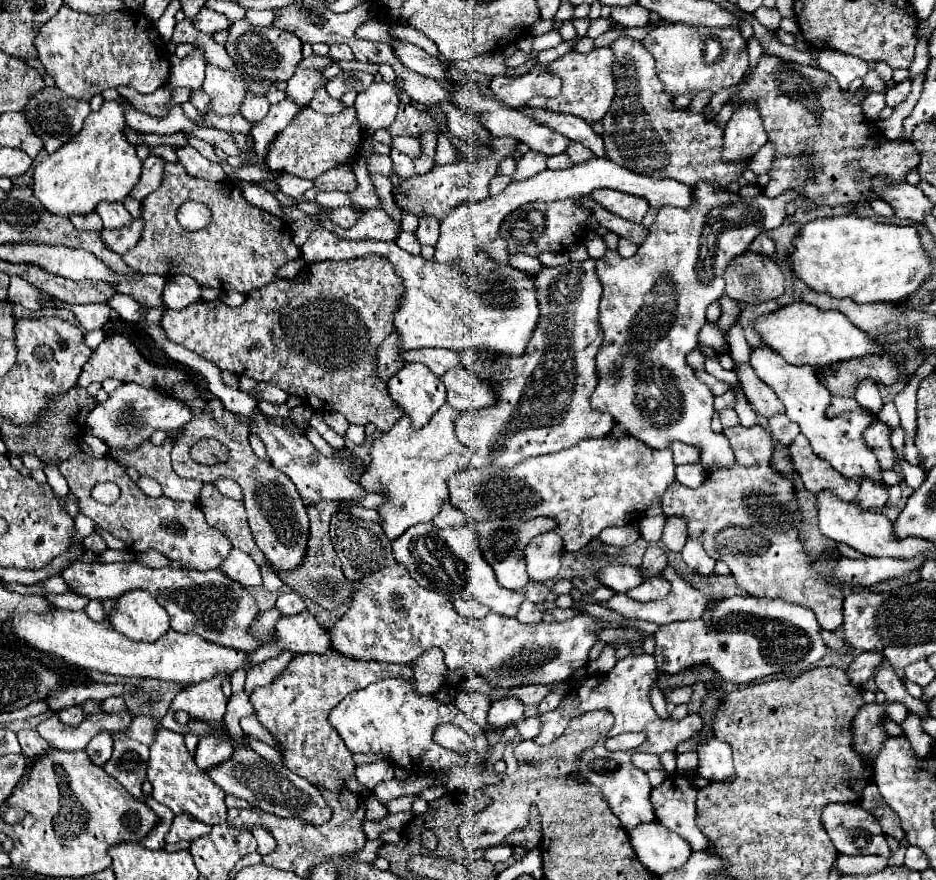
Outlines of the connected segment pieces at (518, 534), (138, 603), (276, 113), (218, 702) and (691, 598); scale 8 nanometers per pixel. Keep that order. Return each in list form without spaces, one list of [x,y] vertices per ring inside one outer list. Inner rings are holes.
[[[495,518],[489,522],[473,522],[473,526],[477,526],[479,530],[479,544],[483,550],[485,560],[491,564],[491,568],[495,570],[495,576],[499,580],[499,584],[503,588],[509,590],[519,590],[529,582],[529,576],[525,572],[525,564],[523,564],[523,550],[525,546],[539,534],[545,532],[553,532],[559,524],[553,518],[533,518],[533,520],[511,520],[511,518]]]
[[[143,590],[125,592],[117,600],[117,610],[109,620],[125,636],[143,642],[155,642],[171,628],[169,614],[149,592]]]
[[[283,98],[279,104],[273,104],[267,112],[267,116],[263,118],[263,122],[259,122],[259,126],[251,128],[251,136],[255,140],[255,146],[251,150],[251,160],[263,160],[263,152],[267,150],[267,144],[293,120],[293,116],[301,110],[301,106],[295,106],[297,102],[293,98]]]
[[[211,680],[211,684],[193,684],[181,690],[169,706],[171,712],[187,710],[191,718],[223,722],[227,698],[221,692],[221,682],[223,680]]]
[[[669,566],[662,571],[662,575],[667,578],[669,582],[673,582],[673,590],[669,592],[667,598],[657,600],[657,602],[645,602],[645,604],[643,604],[643,602],[631,600],[631,598],[625,596],[625,594],[615,594],[609,602],[605,602],[605,606],[611,608],[611,610],[615,610],[615,612],[619,612],[619,614],[625,616],[625,618],[639,618],[639,620],[655,622],[655,624],[659,624],[659,626],[661,626],[661,624],[671,624],[671,622],[677,622],[677,620],[697,620],[697,618],[701,618],[701,614],[707,610],[711,598],[709,598],[705,592],[701,592],[701,590],[689,586],[687,582],[683,582],[683,580],[675,574],[675,570],[669,568]]]

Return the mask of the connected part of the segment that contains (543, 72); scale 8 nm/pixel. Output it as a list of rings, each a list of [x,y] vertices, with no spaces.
[[[533,68],[521,78],[497,76],[493,78],[495,96],[507,106],[525,106],[533,96],[557,96],[561,88],[561,80],[551,76],[547,68]]]

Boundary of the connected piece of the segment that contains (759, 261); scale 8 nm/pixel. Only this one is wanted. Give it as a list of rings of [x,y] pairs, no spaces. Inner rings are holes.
[[[751,250],[735,256],[727,264],[723,278],[727,282],[725,294],[743,304],[775,300],[785,292],[785,278],[779,264],[773,258]]]

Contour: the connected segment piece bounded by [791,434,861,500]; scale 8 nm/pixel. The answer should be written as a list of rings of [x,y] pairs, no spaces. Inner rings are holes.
[[[799,434],[793,440],[791,458],[793,458],[797,474],[801,476],[803,486],[811,494],[817,494],[819,490],[831,490],[843,500],[853,500],[857,496],[861,480],[857,476],[855,478],[847,478],[847,476],[839,474],[831,464],[827,464],[819,456],[815,456],[815,452],[807,444],[805,436]]]

